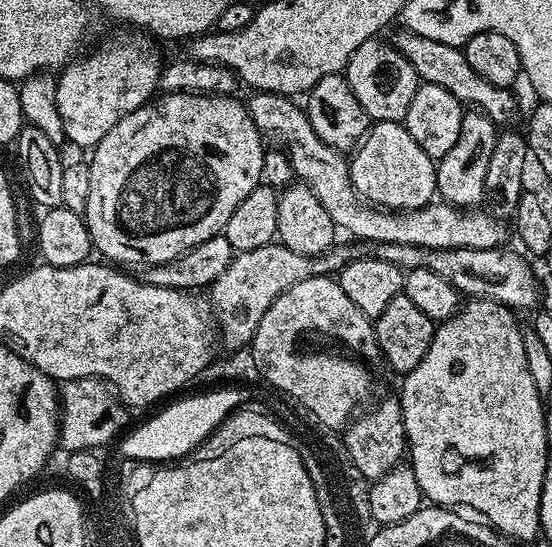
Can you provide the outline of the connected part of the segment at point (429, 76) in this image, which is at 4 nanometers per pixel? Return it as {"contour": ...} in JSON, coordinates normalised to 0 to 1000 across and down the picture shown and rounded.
{"contour":[[[723,53],[721,64],[710,69],[710,82],[746,117],[766,152],[781,150],[826,176],[832,186],[861,201],[871,201],[888,214],[902,234],[924,234],[938,216],[938,186],[931,181],[931,165],[884,154],[862,132],[855,132],[855,117],[848,117],[842,97],[832,86],[797,80],[797,73],[774,73],[770,66],[754,66],[746,59]]]}

